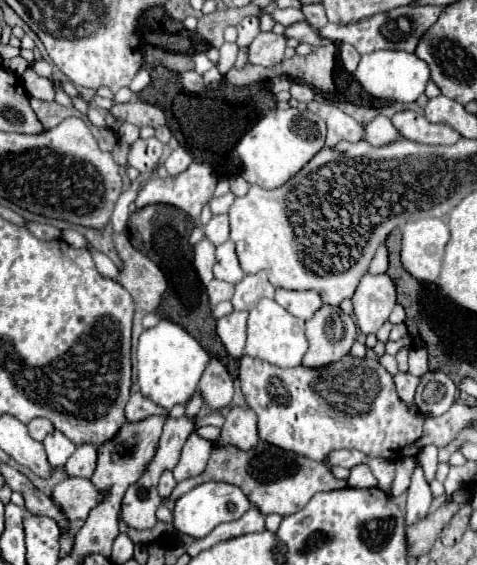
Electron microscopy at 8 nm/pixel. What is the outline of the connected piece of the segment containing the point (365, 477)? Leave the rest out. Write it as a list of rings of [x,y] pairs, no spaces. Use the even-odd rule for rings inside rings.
[[[358,464],[352,468],[350,478],[348,478],[348,486],[350,488],[374,488],[378,482],[372,476],[368,464]]]

